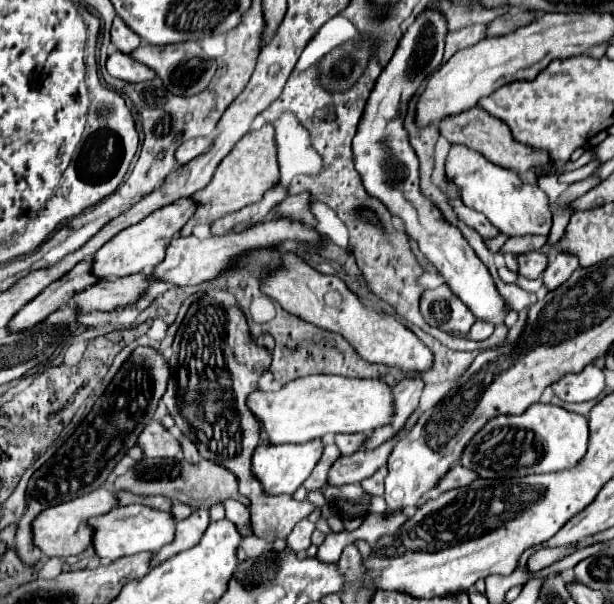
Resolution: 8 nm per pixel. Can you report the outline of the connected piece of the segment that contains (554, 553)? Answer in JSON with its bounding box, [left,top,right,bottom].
[527,544,577,572]

